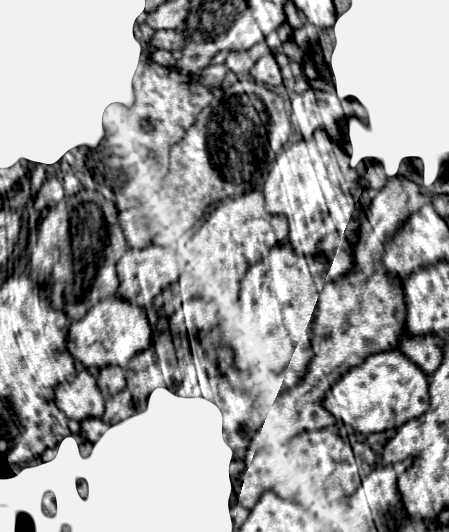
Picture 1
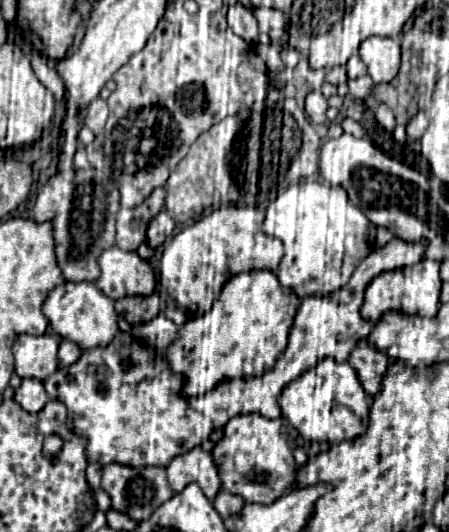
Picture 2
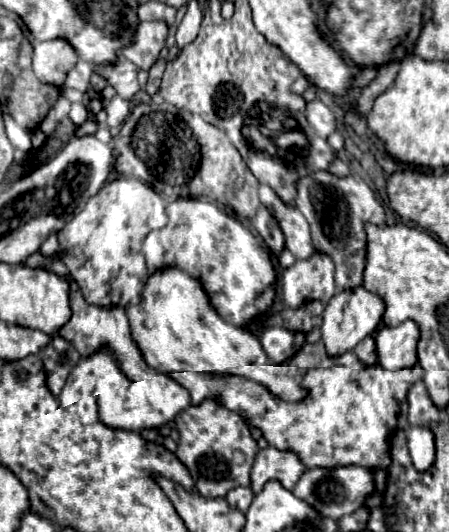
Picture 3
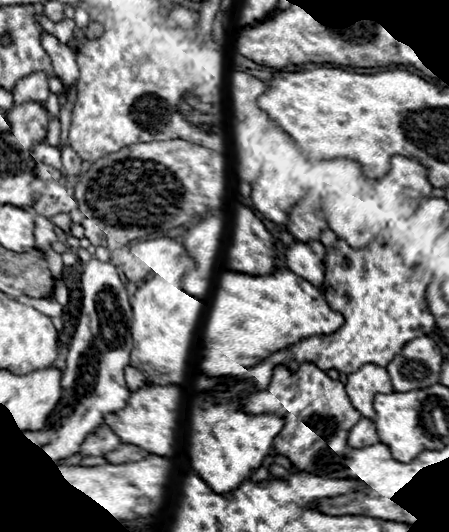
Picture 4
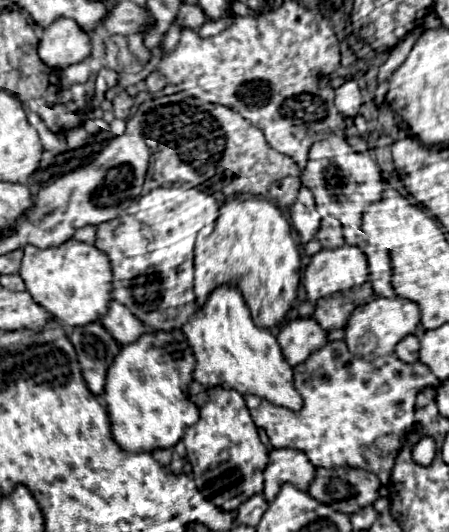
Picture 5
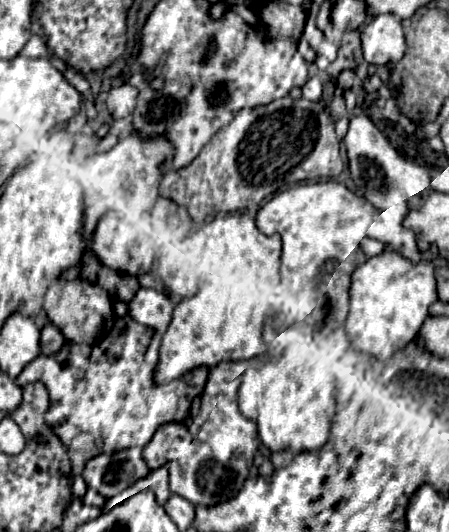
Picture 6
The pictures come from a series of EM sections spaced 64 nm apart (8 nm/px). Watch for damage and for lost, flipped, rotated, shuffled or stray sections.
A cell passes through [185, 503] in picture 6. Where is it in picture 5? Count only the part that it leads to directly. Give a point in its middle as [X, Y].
[251, 512]

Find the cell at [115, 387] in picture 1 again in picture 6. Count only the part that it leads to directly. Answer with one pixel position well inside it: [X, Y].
[50, 341]

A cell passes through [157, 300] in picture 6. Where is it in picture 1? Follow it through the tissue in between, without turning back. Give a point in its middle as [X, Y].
[192, 317]

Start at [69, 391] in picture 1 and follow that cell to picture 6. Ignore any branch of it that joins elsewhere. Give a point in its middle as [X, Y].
[18, 342]

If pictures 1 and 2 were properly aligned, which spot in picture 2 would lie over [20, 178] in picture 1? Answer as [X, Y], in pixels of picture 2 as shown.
[32, 141]

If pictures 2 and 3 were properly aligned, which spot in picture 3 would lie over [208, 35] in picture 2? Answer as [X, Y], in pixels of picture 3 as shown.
[213, 42]

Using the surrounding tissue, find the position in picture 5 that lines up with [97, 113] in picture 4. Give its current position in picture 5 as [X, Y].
[211, 64]

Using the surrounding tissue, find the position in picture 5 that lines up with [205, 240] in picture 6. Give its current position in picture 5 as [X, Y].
[272, 225]

